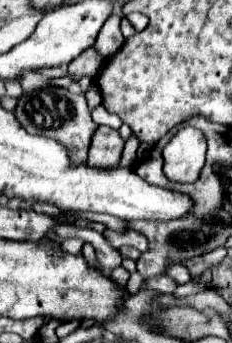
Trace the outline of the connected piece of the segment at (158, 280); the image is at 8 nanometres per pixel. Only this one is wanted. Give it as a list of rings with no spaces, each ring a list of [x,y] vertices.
[[[166,274],[149,278],[144,283],[145,289],[159,293],[173,294],[177,287],[178,284]]]

